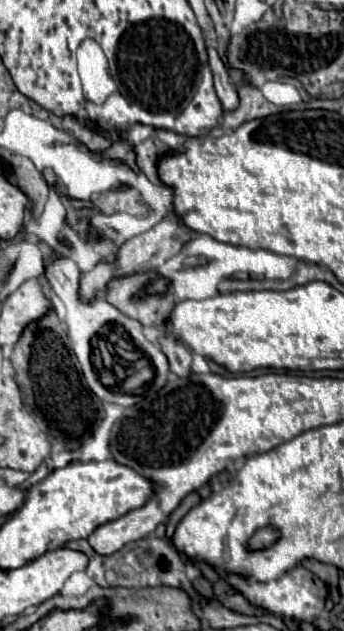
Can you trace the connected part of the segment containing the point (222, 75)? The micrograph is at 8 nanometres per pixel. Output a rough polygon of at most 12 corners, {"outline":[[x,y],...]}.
{"outline":[[209,47],[209,65],[223,109],[235,109],[239,97],[229,71],[215,47]]}

